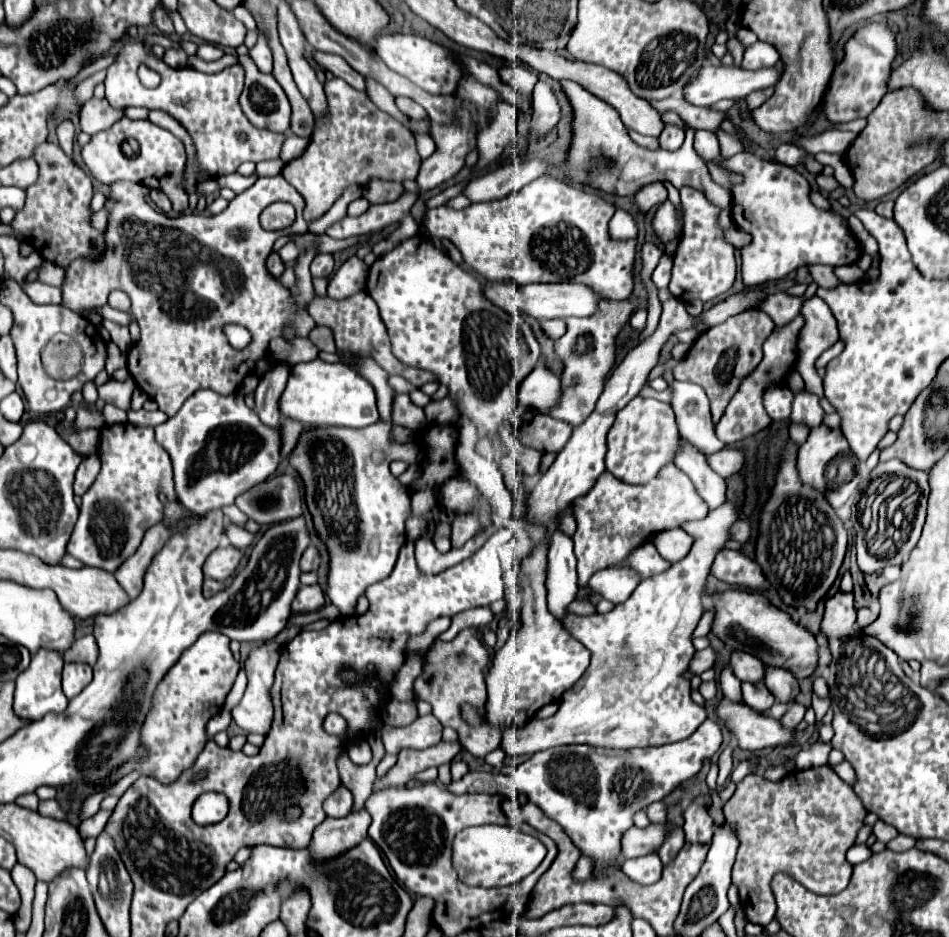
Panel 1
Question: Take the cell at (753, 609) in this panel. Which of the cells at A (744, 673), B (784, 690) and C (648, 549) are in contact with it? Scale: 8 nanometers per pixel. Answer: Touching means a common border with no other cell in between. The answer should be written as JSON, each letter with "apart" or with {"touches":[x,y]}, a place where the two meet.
{"A":{"touches":[751,654]},"B":{"touches":[783,668]},"C":"apart"}

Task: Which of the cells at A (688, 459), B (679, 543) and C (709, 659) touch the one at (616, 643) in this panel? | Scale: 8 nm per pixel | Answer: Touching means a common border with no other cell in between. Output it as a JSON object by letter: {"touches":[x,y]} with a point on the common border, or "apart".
{"A":{"touches":[718,506]},"B":{"touches":[690,548]},"C":{"touches":[690,662]}}

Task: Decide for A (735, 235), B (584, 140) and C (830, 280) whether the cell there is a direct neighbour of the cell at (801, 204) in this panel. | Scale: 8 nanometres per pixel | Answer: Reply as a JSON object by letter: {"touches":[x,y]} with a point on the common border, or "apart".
{"A":{"touches":[745,232]},"B":{"touches":[696,151]},"C":{"touches":[821,264]}}

